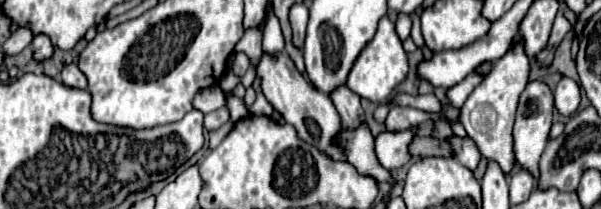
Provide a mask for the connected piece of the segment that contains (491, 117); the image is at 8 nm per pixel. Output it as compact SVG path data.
M514 43L502 59L494 61L492 73L470 93L466 103L460 109L460 117L456 119L466 129L468 137L478 143L480 153L486 159L496 161L504 175L514 169L514 141L512 141L512 125L514 113L518 105L518 97L524 91L528 77L530 77L530 63L532 59L522 51L522 43Z

